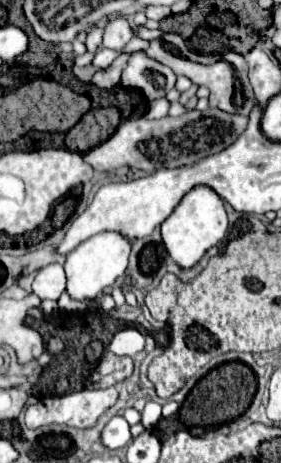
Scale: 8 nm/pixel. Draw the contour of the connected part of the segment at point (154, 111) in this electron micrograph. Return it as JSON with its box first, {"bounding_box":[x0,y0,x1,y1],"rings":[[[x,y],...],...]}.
{"bounding_box":[145,98,169,120],"rings":[[[159,98],[159,100],[153,100],[151,102],[151,106],[145,112],[145,116],[149,120],[157,120],[157,118],[163,118],[167,114],[167,110],[169,110],[169,100],[167,98]]]}

